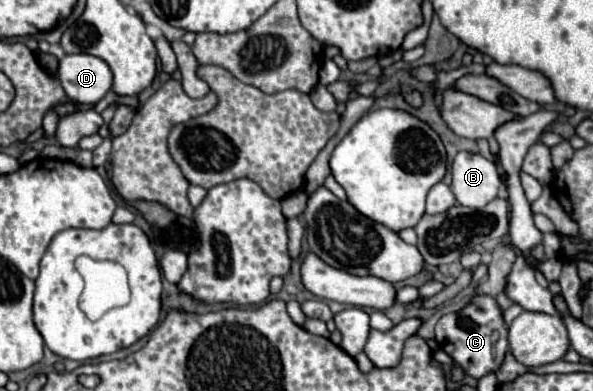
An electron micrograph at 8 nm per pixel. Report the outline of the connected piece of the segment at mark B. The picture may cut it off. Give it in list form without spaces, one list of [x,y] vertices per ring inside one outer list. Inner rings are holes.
[[[472,152],[456,154],[456,158],[452,162],[452,186],[450,188],[452,188],[458,204],[470,206],[470,208],[482,208],[498,196],[500,184],[502,184],[502,180],[500,180],[498,168],[492,160],[486,160],[482,154],[472,154]]]

